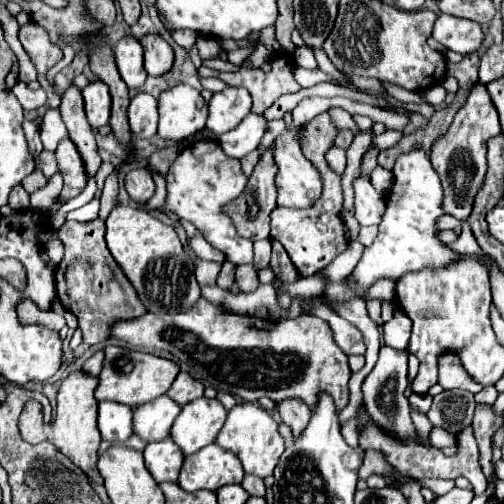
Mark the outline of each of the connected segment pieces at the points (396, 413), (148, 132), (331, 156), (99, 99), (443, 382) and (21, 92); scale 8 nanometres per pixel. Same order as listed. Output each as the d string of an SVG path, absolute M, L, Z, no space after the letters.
M382 346L374 370L366 376L362 384L362 392L364 392L364 406L376 426L386 430L388 434L394 434L400 438L414 438L420 442L420 438L414 432L414 424L410 420L408 398L404 396L404 390L408 386L408 356L410 356L408 350Z
M146 92L136 94L128 106L128 120L130 120L130 130L134 136L138 136L138 138L154 136L156 124L158 124L156 98L152 98Z
M330 148L326 152L326 162L336 174L342 174L346 168L346 152L342 148Z
M90 82L84 90L84 106L86 106L86 116L92 128L106 126L110 122L110 92L104 82Z
M442 354L440 356L440 374L438 374L438 384L444 390L452 390L452 388L460 388L460 390L468 390L472 394L478 394L482 390L482 384L474 382L474 378L470 378L466 374L466 370L456 364L454 354Z
M18 82L18 84L12 88L12 92L20 98L20 104L22 104L26 110L36 110L36 108L40 108L40 106L44 104L44 100L46 100L44 88L32 90L32 88L28 88L24 82Z

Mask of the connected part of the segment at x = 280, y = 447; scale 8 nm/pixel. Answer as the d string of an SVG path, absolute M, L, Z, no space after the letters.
M236 404L226 418L224 428L218 432L216 444L232 454L236 454L244 466L246 474L254 474L258 478L272 476L282 452L284 452L284 440L278 434L278 424L276 420L258 404Z

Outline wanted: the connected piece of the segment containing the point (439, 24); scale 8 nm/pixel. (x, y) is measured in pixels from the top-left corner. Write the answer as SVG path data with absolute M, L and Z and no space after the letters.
M440 14L434 24L432 36L452 52L470 54L480 48L484 32L482 32L480 24L476 24L472 20L462 20L456 16Z

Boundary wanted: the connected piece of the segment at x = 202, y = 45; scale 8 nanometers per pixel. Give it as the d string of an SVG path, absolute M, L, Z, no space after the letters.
M198 36L196 40L196 48L202 56L202 60L212 60L220 56L220 44L214 38L206 38L206 36Z

